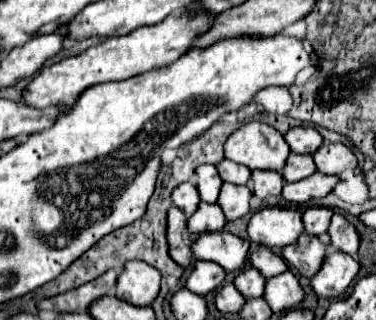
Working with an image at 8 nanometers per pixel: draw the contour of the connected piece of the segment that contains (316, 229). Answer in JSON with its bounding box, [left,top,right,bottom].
[302,208,332,236]

